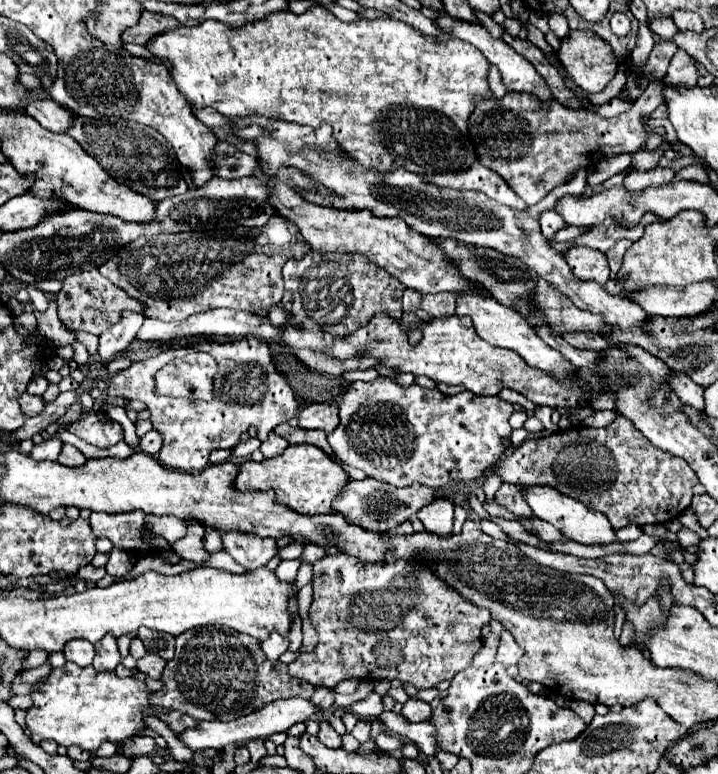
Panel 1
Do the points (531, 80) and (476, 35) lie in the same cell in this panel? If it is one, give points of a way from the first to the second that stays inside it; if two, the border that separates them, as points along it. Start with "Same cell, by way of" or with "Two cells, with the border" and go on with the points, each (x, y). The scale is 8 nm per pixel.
Same cell, by way of (497, 58)

